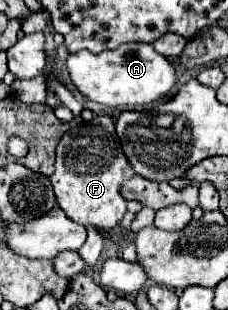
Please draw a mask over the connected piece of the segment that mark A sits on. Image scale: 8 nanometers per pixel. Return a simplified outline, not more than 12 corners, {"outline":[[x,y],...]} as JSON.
{"outline":[[146,42],[68,56],[74,86],[110,108],[150,106],[176,66]]}

